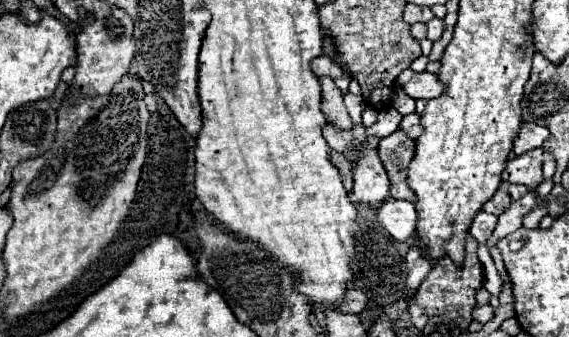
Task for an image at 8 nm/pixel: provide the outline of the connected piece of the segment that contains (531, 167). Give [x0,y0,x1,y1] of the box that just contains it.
[503,148,543,188]

